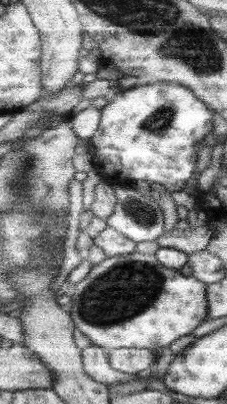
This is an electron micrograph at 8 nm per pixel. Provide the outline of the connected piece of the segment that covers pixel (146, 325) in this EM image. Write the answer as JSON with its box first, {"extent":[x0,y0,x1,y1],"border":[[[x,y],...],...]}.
{"extent":[66,240,207,351],"border":[[[155,240],[136,243],[131,253],[117,257],[106,257],[97,265],[93,265],[83,279],[71,286],[69,291],[70,303],[66,308],[73,320],[74,326],[78,329],[77,331],[81,335],[85,335],[85,339],[88,339],[91,346],[103,348],[105,351],[108,349],[119,349],[120,347],[148,350],[153,350],[156,347],[168,347],[179,337],[191,334],[193,329],[204,321],[207,313],[206,285],[197,281],[193,276],[183,276],[178,270],[170,270],[163,267],[154,256],[159,248]]]}

